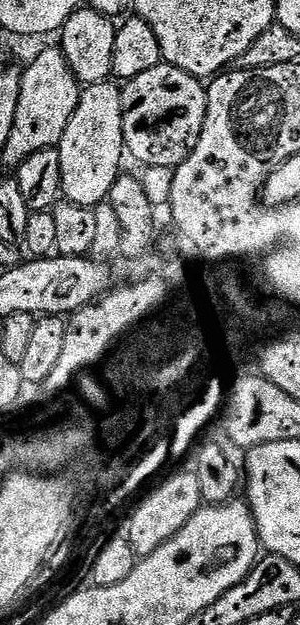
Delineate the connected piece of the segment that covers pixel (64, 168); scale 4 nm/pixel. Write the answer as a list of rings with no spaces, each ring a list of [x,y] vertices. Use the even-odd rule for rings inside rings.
[[[107,80],[82,88],[75,115],[71,115],[67,131],[63,131],[63,139],[56,146],[64,200],[92,209],[108,198],[111,183],[115,183],[115,179],[123,172],[121,156],[124,158],[127,153],[123,135],[121,89],[113,84],[112,80]]]

